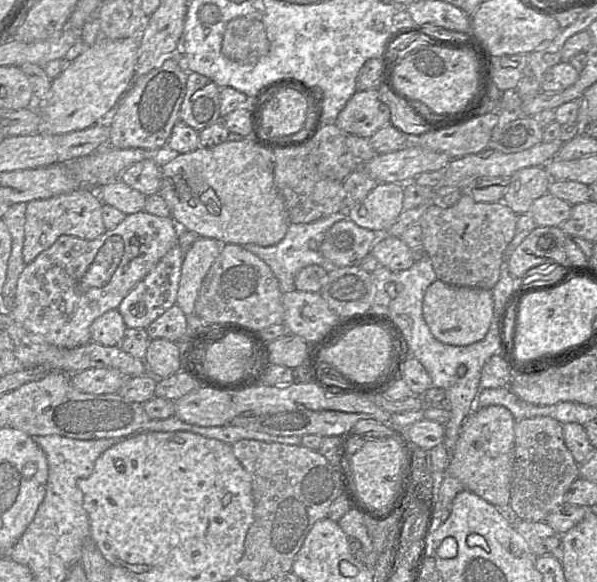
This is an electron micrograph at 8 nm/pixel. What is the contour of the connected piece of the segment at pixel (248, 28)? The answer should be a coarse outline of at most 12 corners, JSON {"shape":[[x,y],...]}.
{"shape":[[260,20],[227,24],[221,51],[239,64],[256,63],[270,41]]}

